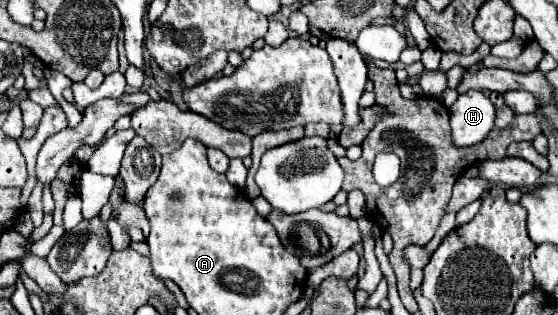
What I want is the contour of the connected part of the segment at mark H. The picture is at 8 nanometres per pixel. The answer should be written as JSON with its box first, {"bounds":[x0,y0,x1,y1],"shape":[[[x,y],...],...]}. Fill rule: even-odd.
{"bounds":[450,89,496,147],"shape":[[[470,89],[450,105],[452,143],[456,147],[468,147],[484,141],[494,129],[496,107],[478,89]]]}

